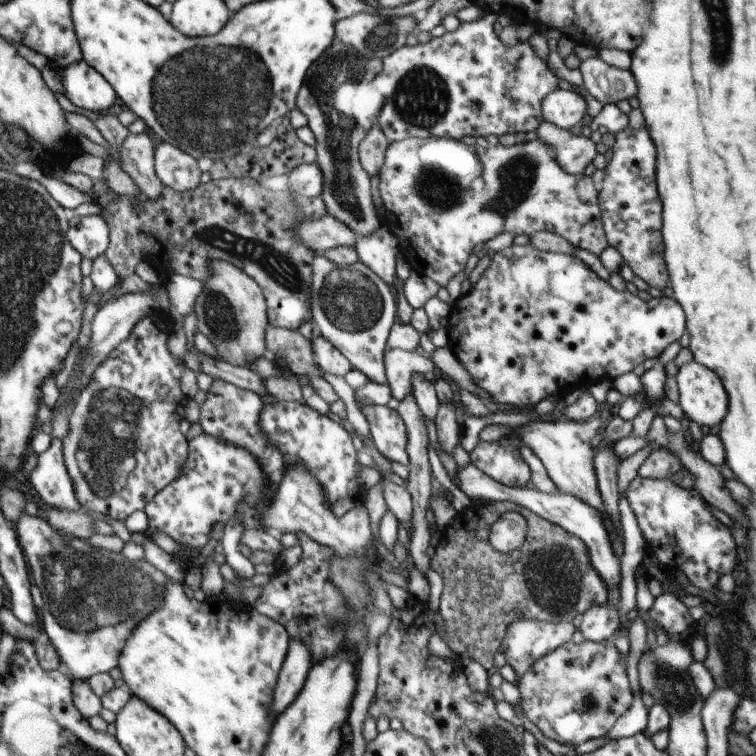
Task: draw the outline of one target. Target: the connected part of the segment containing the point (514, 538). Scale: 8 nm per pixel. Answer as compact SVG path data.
M515 511L501 512L488 535L491 548L498 552L512 552L524 543L527 529L527 521L522 514L518 515Z

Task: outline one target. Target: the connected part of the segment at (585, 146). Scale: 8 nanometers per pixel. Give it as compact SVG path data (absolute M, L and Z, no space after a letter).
M545 120L536 129L536 134L537 138L544 140L544 144L554 148L560 168L573 175L584 174L586 167L598 155L595 143L590 138L576 136L570 129L562 130Z

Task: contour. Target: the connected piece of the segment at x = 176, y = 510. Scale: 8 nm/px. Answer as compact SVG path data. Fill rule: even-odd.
M204 432L190 439L190 454L183 475L168 484L143 510L148 518L144 534L152 540L154 531L164 532L186 547L201 549L211 539L210 532L216 522L226 524L230 518L240 518L244 530L264 530L260 518L272 504L276 490L272 492L268 482L264 482L260 460L236 444Z

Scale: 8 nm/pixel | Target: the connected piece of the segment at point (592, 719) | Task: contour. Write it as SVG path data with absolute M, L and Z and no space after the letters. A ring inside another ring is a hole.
M614 638L599 643L585 640L582 644L574 644L570 641L559 646L554 652L536 660L519 680L517 687L522 698L523 713L546 738L560 744L576 747L587 740L605 736L614 728L620 716L628 712L634 698L627 674L627 657L618 652Z

